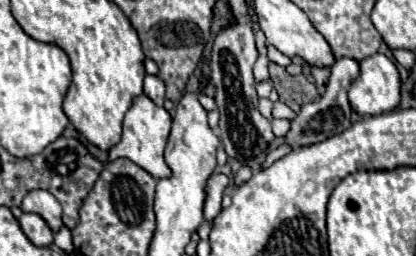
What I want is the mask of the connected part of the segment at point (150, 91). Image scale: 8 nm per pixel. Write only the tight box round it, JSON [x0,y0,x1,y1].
[144,76,164,106]

